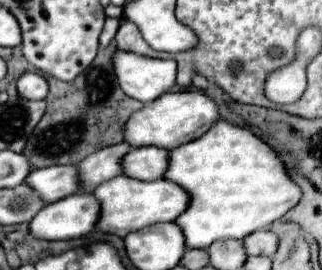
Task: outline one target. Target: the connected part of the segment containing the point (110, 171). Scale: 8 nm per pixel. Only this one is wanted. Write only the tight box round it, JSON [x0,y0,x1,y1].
[79,143,131,193]

